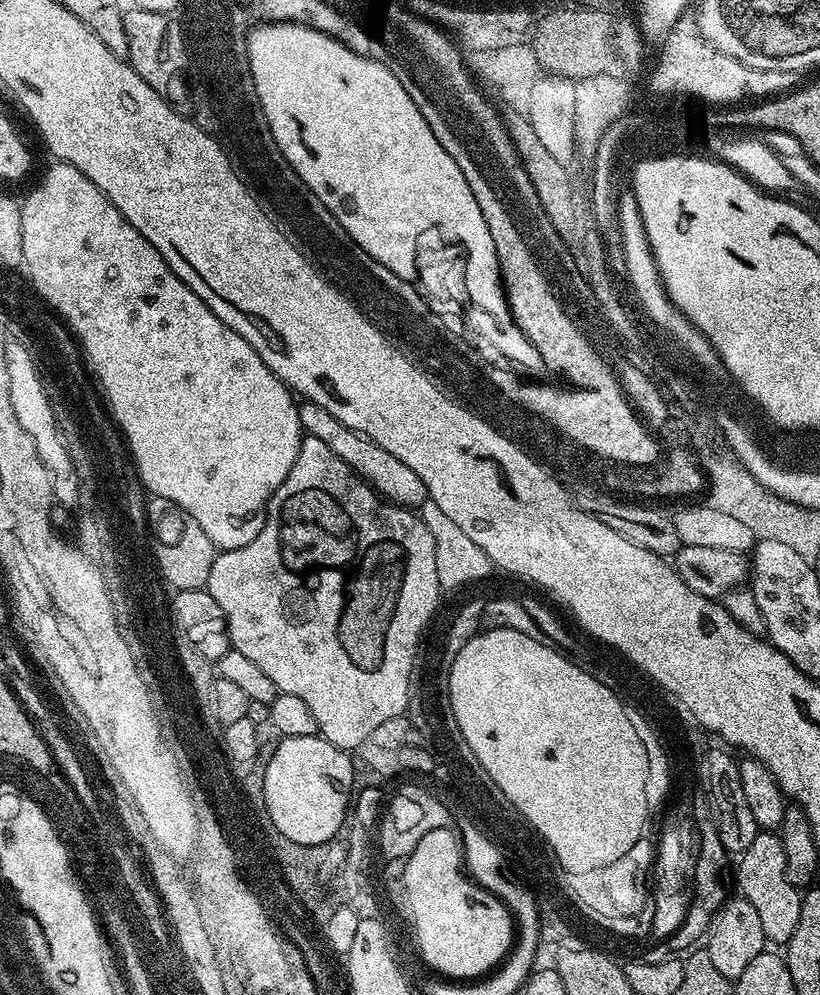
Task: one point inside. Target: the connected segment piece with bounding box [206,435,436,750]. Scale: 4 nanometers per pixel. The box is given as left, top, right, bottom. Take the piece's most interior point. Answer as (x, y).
(334, 590)

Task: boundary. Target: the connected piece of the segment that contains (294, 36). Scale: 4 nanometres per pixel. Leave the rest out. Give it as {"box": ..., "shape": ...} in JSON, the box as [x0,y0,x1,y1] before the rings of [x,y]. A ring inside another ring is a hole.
{"box":[248,23,490,281],"shape":[[[266,23],[255,27],[248,35],[248,52],[249,70],[253,74],[260,109],[270,126],[270,134],[274,134],[274,142],[278,150],[282,150],[286,162],[290,162],[298,178],[302,178],[302,182],[310,186],[310,190],[320,199],[322,206],[326,206],[326,210],[334,214],[334,218],[346,230],[346,234],[350,234],[352,241],[362,246],[362,250],[366,250],[370,258],[382,262],[386,270],[395,268],[398,278],[415,281],[418,263],[417,244],[425,234],[433,231],[431,228],[440,232],[445,228],[452,228],[452,232],[456,232],[460,240],[468,240],[468,244],[484,244],[484,236],[490,236],[490,230],[486,226],[486,218],[482,218],[482,210],[478,210],[478,202],[466,178],[462,171],[458,170],[458,162],[454,162],[454,158],[450,158],[450,154],[442,150],[442,142],[434,138],[434,130],[430,130],[426,118],[422,118],[422,110],[414,106],[414,98],[406,94],[404,86],[386,65],[380,64],[371,55],[354,54],[354,50],[350,50],[342,41],[327,36],[325,32],[307,28],[305,24]]]}

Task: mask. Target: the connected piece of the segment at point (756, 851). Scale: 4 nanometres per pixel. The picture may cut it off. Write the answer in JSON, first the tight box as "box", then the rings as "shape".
{"box":[734,831,801,946],"shape":[[[757,831],[754,842],[750,842],[750,846],[746,846],[746,850],[739,853],[737,862],[734,864],[734,872],[736,868],[736,888],[739,895],[746,902],[750,902],[750,906],[754,906],[754,910],[758,913],[758,918],[762,921],[762,934],[765,941],[772,946],[787,945],[788,940],[794,934],[794,930],[798,930],[798,914],[800,913],[800,897],[801,889],[795,888],[790,882],[790,878],[786,878],[786,850],[782,850],[782,842],[776,832]]]}

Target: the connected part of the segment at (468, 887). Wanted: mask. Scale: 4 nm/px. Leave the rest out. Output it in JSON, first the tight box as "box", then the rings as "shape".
{"box":[405,828,514,978],"shape":[[[452,828],[430,830],[430,834],[426,834],[418,846],[414,846],[405,862],[408,911],[416,927],[416,944],[425,962],[445,972],[440,974],[448,978],[480,978],[491,973],[507,957],[514,944],[514,920],[504,901],[480,887],[471,875],[466,874],[464,867],[462,841]]]}

